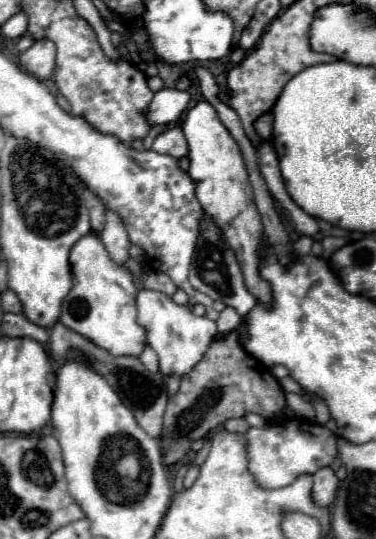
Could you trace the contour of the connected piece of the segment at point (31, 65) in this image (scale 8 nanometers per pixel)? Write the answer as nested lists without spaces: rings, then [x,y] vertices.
[[[47,38],[35,40],[29,50],[19,54],[19,62],[39,80],[47,80],[55,70],[55,44]]]

